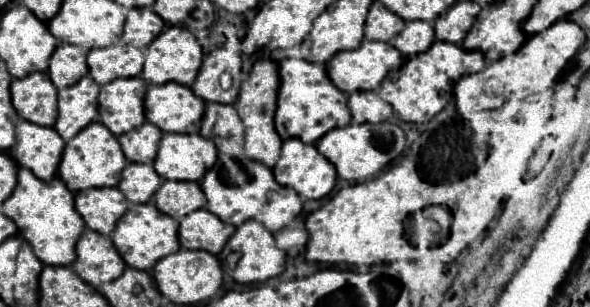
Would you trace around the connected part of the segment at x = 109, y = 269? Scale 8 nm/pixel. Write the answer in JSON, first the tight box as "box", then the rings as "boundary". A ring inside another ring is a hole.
{"box":[73,228,125,286],"boundary":[[[89,228],[79,234],[75,244],[73,270],[85,284],[99,286],[111,282],[113,278],[117,278],[117,274],[121,274],[123,268],[125,264],[109,236],[97,234]]]}

